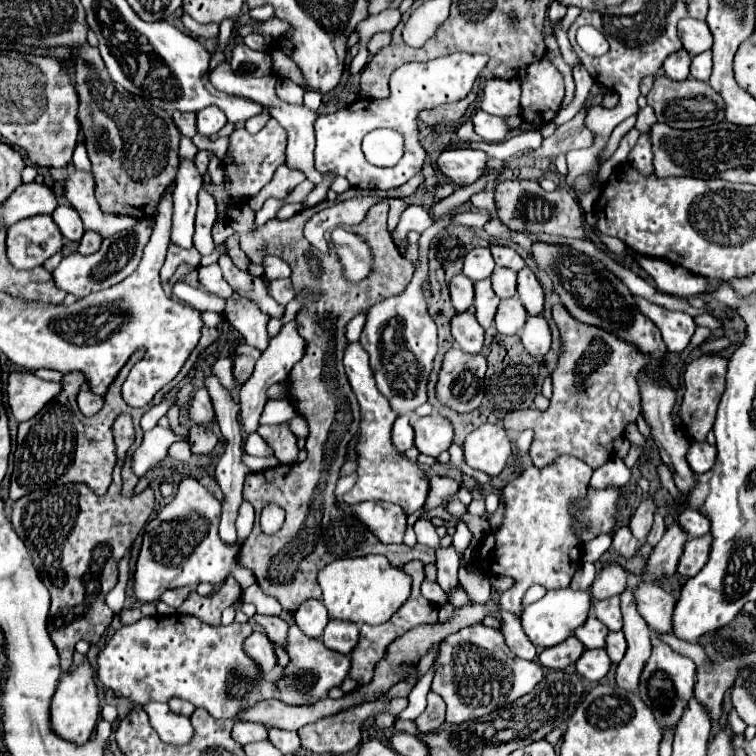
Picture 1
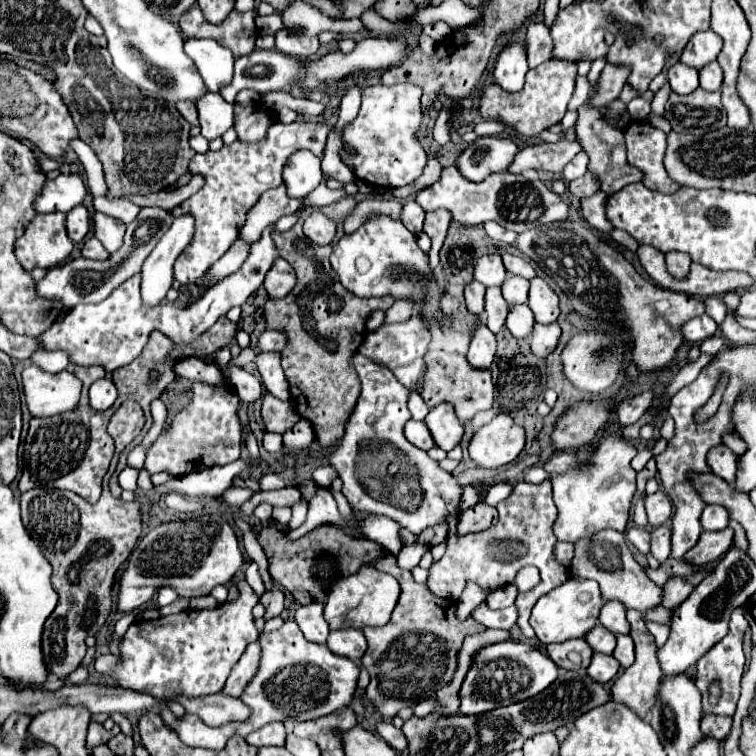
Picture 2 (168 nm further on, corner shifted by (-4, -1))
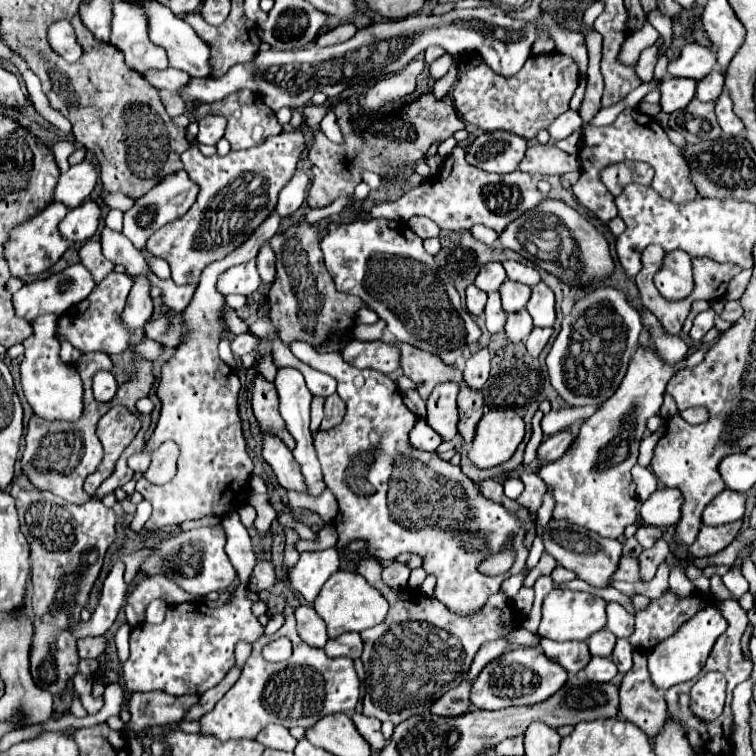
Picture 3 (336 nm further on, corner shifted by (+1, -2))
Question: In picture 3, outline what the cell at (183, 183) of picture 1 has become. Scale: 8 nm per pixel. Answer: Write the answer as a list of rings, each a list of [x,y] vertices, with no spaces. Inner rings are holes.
[[[142,274],[134,280],[134,286],[130,290],[122,320],[128,328],[144,328],[144,324],[152,318],[154,312],[154,304],[152,304],[152,296],[150,296],[150,282],[146,282],[146,278],[142,278]]]

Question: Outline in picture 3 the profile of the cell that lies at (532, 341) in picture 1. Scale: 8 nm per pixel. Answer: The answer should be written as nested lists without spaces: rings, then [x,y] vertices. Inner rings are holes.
[[[534,328],[526,340],[526,348],[528,348],[528,354],[532,358],[538,358],[538,354],[542,352],[542,348],[546,346],[546,342],[550,340],[554,328]]]

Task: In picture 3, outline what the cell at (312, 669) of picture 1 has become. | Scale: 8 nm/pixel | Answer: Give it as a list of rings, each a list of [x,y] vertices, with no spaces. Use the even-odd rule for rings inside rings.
[[[286,616],[284,626],[276,634],[272,634],[268,638],[262,636],[254,642],[254,650],[252,650],[250,658],[246,660],[238,682],[224,694],[224,698],[216,704],[216,708],[210,714],[204,714],[204,718],[198,720],[200,722],[200,734],[210,734],[218,740],[230,740],[230,738],[254,738],[266,724],[282,724],[286,728],[292,728],[292,726],[310,728],[322,716],[354,710],[356,704],[358,704],[358,696],[360,696],[360,680],[356,676],[352,660],[350,658],[328,658],[324,650],[312,648],[306,642],[302,642],[302,638],[296,634],[294,616]],[[278,636],[286,636],[292,642],[294,652],[292,652],[290,662],[268,662],[268,660],[262,658],[262,648],[270,640],[276,640]]]

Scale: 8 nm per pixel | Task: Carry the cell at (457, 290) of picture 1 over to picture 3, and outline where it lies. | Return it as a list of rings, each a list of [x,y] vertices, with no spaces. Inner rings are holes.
[[[470,284],[466,288],[466,306],[468,306],[468,312],[474,314],[474,316],[480,316],[484,312],[484,304],[486,304],[486,292],[482,292],[474,284]]]

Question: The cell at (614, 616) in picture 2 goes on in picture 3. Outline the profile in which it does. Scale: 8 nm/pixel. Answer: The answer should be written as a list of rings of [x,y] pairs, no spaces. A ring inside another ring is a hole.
[[[608,602],[606,614],[608,614],[606,628],[612,634],[616,634],[616,638],[630,638],[630,634],[634,632],[634,616],[628,614],[618,602]]]

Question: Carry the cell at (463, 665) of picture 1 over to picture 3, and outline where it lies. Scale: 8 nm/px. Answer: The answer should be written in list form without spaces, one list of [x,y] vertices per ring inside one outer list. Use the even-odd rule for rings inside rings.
[[[514,648],[498,656],[496,660],[488,662],[478,678],[472,682],[470,690],[470,704],[482,710],[500,710],[508,706],[526,706],[536,704],[552,696],[562,684],[566,682],[566,670],[548,660],[542,650],[536,648]]]

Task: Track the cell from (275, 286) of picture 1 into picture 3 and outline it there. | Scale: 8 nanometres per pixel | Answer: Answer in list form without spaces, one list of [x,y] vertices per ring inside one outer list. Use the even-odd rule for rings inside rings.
[[[264,244],[256,256],[258,262],[258,274],[264,284],[272,284],[276,278],[276,266],[274,266],[274,252],[268,244]]]

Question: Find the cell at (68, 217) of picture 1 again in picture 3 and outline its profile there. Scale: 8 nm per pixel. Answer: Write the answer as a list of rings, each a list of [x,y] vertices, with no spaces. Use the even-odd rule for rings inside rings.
[[[92,200],[82,202],[78,208],[72,208],[60,222],[58,230],[70,244],[86,242],[98,228],[100,206]]]

